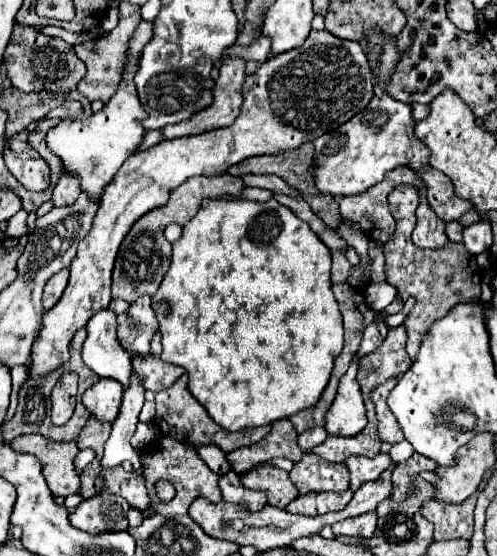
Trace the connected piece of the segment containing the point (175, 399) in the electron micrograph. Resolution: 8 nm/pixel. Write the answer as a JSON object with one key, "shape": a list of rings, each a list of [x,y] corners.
{"shape":[[[183,374],[175,384],[171,384],[167,390],[161,390],[155,394],[155,406],[157,406],[157,414],[153,418],[153,424],[163,432],[169,434],[171,438],[177,438],[179,442],[199,448],[199,446],[217,446],[221,448],[225,454],[243,448],[243,446],[251,446],[255,442],[259,442],[271,428],[269,426],[259,426],[259,428],[247,428],[247,430],[239,430],[239,432],[229,432],[223,430],[221,426],[217,426],[205,408],[201,408],[195,398],[189,394],[187,390],[187,374]]]}

